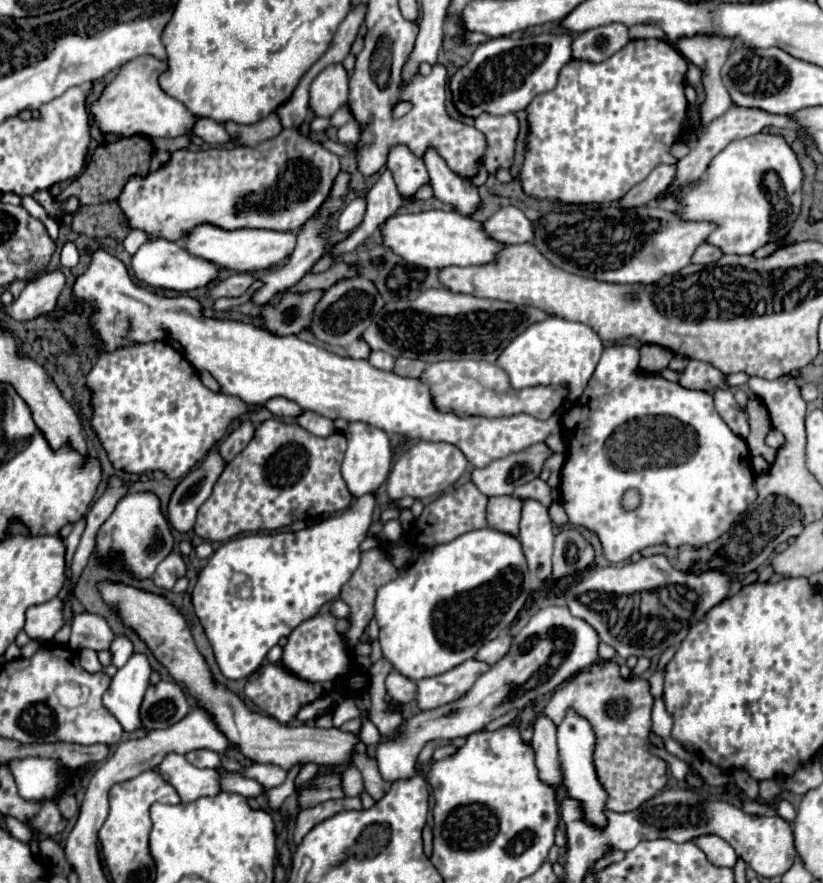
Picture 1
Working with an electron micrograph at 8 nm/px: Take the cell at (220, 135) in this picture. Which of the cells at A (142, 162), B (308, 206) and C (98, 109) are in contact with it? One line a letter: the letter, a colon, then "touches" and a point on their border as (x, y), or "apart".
A: apart
B: touches (218, 145)
C: touches (195, 125)

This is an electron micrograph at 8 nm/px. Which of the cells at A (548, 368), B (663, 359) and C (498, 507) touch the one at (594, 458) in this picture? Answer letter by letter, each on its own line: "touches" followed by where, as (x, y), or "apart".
A: touches (590, 378)
B: touches (638, 363)
C: apart

